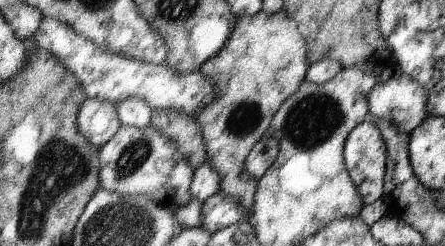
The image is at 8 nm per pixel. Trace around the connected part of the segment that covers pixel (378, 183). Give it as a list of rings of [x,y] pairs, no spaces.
[[[366,119],[349,134],[344,149],[345,166],[364,199],[364,205],[376,202],[384,194],[384,179],[387,169],[388,155],[385,138],[378,123]]]

